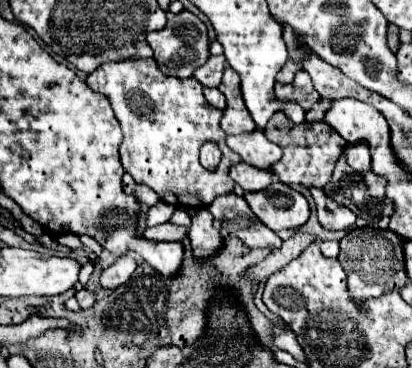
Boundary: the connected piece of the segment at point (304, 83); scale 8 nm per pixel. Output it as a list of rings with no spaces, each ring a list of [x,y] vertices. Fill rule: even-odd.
[[[299,70],[293,78],[293,82],[289,84],[275,84],[275,96],[279,102],[297,102],[305,112],[311,110],[311,106],[315,102],[319,102],[319,94],[313,88],[313,82],[309,78],[309,74],[305,74],[303,70]]]

